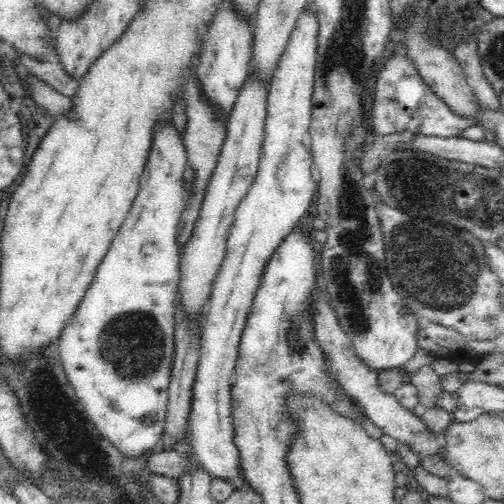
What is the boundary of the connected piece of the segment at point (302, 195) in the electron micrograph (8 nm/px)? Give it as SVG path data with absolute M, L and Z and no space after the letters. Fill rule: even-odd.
M310 4L298 18L285 51L278 59L269 86L264 118L264 136L254 182L240 200L229 228L227 251L213 282L201 330L200 356L196 380L192 384L189 434L194 457L212 477L228 479L235 488L247 484L239 472L239 453L234 445L230 422L231 374L238 358L238 344L246 326L246 316L266 260L282 243L302 216L307 215L316 183L312 178L313 158L307 144L312 118L314 56L318 20Z

